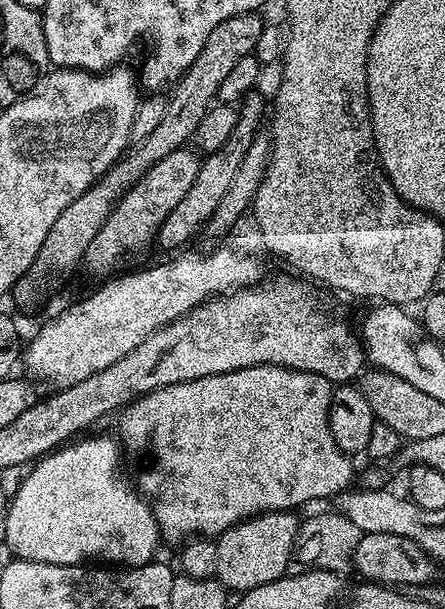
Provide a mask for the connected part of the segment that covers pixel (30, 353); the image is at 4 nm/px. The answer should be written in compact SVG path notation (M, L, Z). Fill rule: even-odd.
M213 250L205 255L185 253L189 252L170 257L173 259L162 266L110 277L102 281L105 283L94 294L67 307L30 342L28 339L23 350L24 373L38 383L54 382L52 385L57 388L79 384L79 380L95 376L103 368L111 368L115 360L123 360L123 356L135 352L156 330L191 313L210 298L244 290L262 281L261 262L249 254L237 250Z

